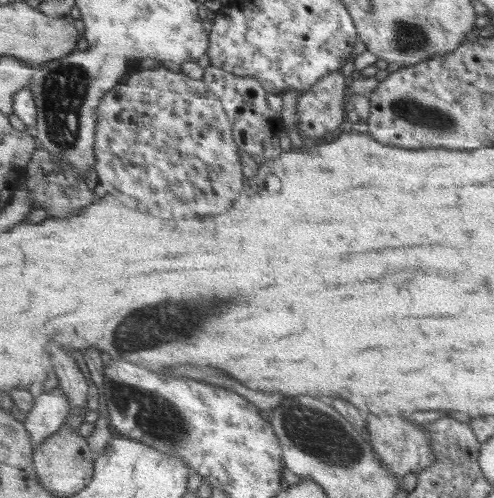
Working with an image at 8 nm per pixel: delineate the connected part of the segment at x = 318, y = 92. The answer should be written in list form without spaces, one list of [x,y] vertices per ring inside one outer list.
[[[338,71],[321,78],[297,100],[298,132],[302,140],[318,140],[344,120],[346,80]]]

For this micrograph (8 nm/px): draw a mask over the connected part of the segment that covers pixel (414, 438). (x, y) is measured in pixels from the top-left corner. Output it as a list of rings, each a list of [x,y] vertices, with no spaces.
[[[370,414],[366,428],[368,428],[368,438],[372,442],[369,445],[377,454],[378,460],[399,480],[402,480],[403,476],[409,472],[418,474],[437,462],[437,458],[434,457],[433,438],[430,437],[426,426],[416,425],[416,422],[414,425],[412,421],[404,420],[402,416]]]

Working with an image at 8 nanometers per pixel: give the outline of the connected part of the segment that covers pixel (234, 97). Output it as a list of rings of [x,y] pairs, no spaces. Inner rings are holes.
[[[217,66],[205,71],[205,82],[225,104],[229,119],[233,121],[234,142],[258,164],[280,156],[280,132],[283,130],[280,112],[273,111],[266,101],[266,92],[260,82],[252,77],[239,77]]]

